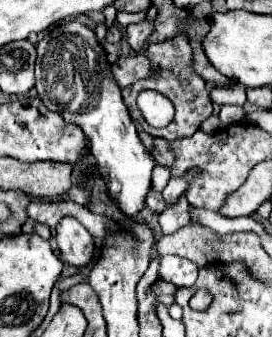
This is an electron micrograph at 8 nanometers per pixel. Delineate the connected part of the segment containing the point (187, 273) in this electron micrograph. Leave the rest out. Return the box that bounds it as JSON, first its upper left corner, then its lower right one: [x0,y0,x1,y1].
[159,255,199,287]

